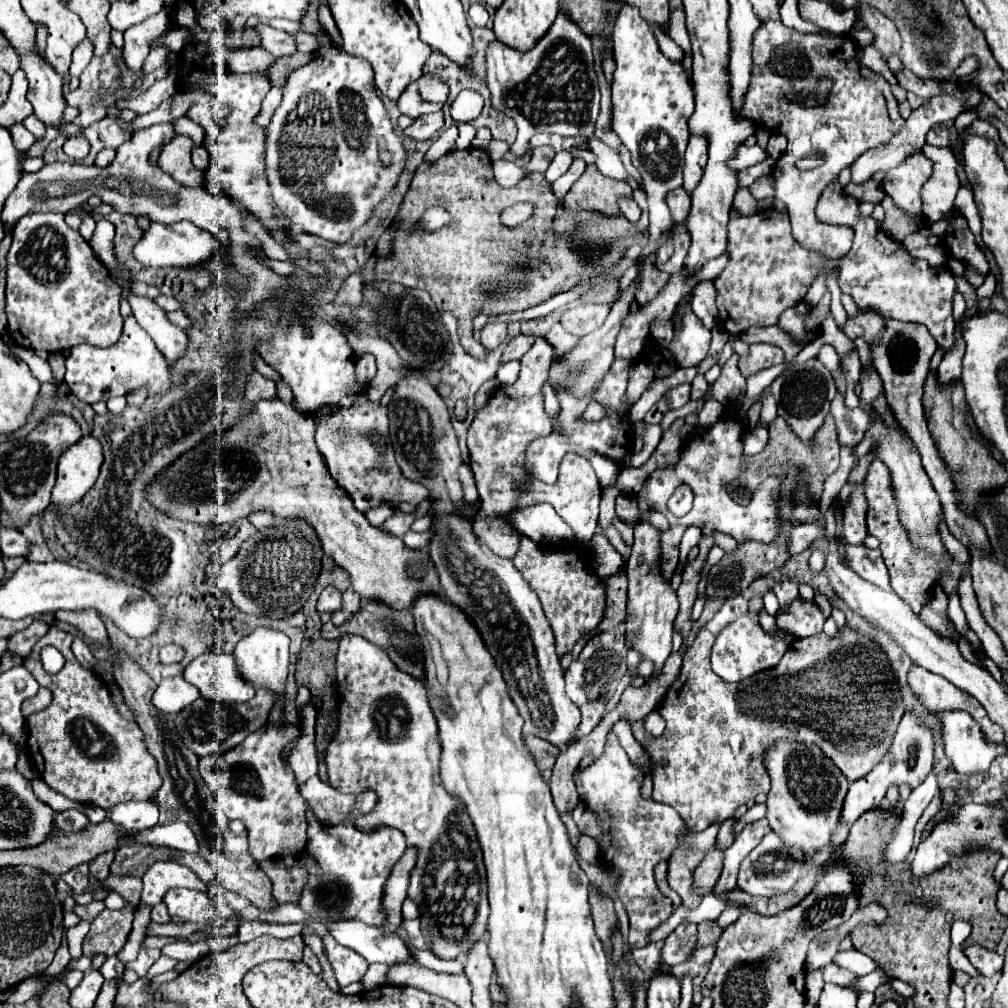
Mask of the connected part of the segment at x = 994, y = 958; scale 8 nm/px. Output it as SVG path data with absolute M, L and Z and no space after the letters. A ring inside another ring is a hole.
M972 944L972 946L966 946L964 948L964 954L966 958L970 960L970 964L982 974L982 976L992 976L994 972L998 972L1004 964L1004 958L998 956L996 952L990 952L978 944Z

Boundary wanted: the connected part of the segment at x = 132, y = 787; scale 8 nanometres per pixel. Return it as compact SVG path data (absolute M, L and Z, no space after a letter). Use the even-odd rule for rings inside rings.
M52 626L24 660L24 666L36 676L38 684L52 692L52 704L28 716L26 748L32 754L36 770L52 790L70 800L96 804L100 808L114 808L128 800L148 800L160 790L162 778L156 758L146 748L144 732L136 722L120 716L106 684L78 664L70 650L72 640L72 634ZM48 644L56 646L66 658L58 674L48 674L42 668L40 650Z

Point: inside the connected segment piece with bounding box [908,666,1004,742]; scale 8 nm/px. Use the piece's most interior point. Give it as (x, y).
(935, 692)

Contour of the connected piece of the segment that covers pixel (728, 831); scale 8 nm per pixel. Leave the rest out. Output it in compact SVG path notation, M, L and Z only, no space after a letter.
M729 818L721 824L715 843L718 849L724 851L733 844L736 838L732 830L734 822L736 822L736 819Z

